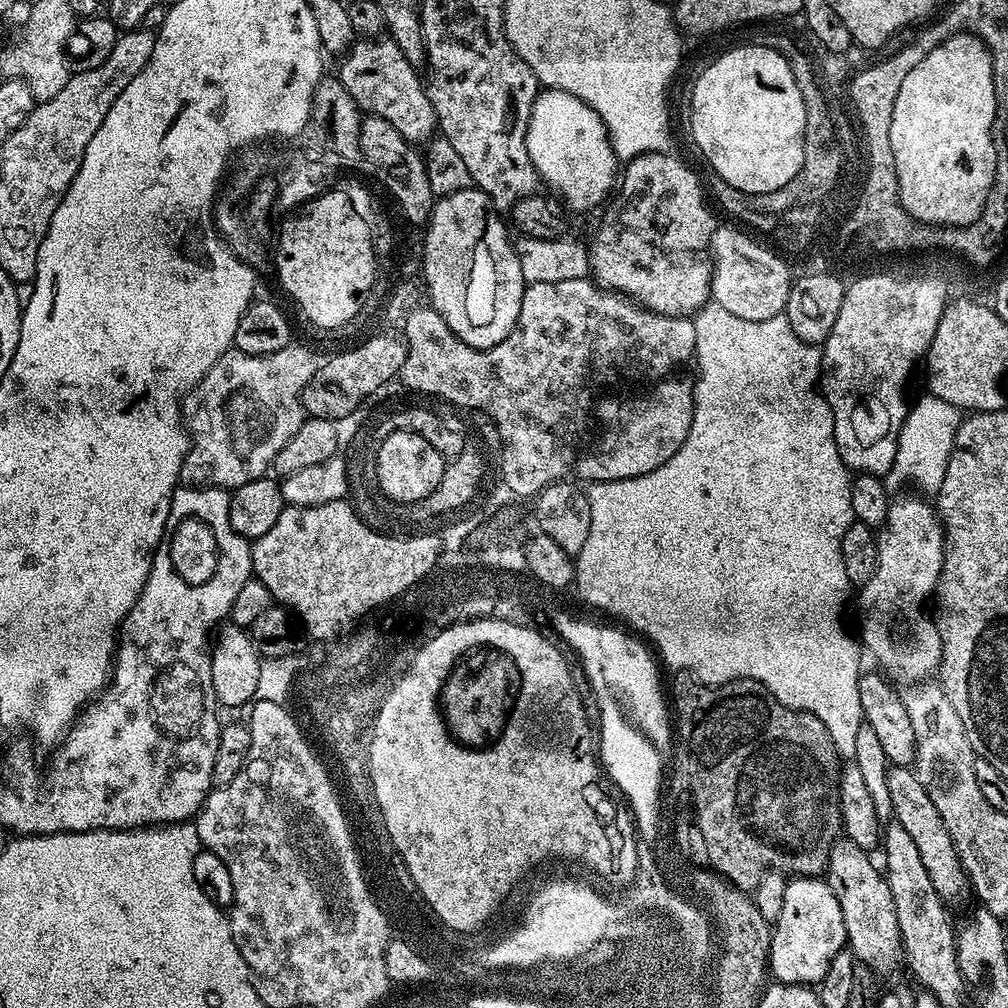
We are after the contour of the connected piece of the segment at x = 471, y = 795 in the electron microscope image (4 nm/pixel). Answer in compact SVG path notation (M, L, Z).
M476 619L468 621L462 625L456 625L452 632L445 632L440 636L440 640L435 640L431 646L425 649L424 656L417 659L414 666L410 666L410 675L408 680L403 679L399 687L393 687L389 697L386 698L382 706L382 714L378 714L378 723L376 724L376 737L370 742L370 766L368 774L371 777L373 794L376 795L377 804L380 807L381 814L384 816L385 828L388 831L389 838L392 840L392 847L395 848L397 855L404 861L408 868L410 878L413 879L414 886L420 891L421 897L432 908L432 912L441 920L447 928L452 928L460 933L475 933L475 928L480 928L496 912L496 907L508 896L508 891L512 888L512 880L520 880L527 874L531 868L539 866L543 860L577 860L580 864L585 864L592 872L597 872L604 880L609 880L612 884L631 885L636 876L636 846L638 843L638 832L634 827L634 820L627 811L619 812L616 809L614 801L608 797L606 789L600 785L600 776L602 780L602 768L598 763L598 752L594 747L594 729L587 724L585 711L582 708L582 702L579 701L578 693L574 690L571 681L571 670L569 661L564 661L564 656L543 636L540 632L535 632L532 626L523 624L511 624L510 621L495 619Z

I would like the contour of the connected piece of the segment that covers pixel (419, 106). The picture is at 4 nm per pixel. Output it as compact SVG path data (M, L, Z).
M357 39L339 64L338 75L342 86L350 90L354 102L367 115L390 122L390 126L413 146L423 145L433 139L438 125L425 81L416 73L419 72L417 65L408 61L406 54L402 54L392 39Z

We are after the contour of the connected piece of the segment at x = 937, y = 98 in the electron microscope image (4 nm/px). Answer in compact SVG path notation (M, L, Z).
M958 32L949 35L944 43L939 44L926 58L922 58L918 66L910 71L902 82L902 88L898 90L897 101L893 106L893 117L890 118L890 147L893 150L894 166L897 176L897 195L901 206L912 216L912 218L924 226L939 226L942 228L965 228L974 218L982 214L982 206L986 202L986 194L990 194L990 186L994 182L996 173L996 147L992 141L992 130L997 123L994 90L994 74L992 73L992 56L988 53L988 47L983 40L971 32Z

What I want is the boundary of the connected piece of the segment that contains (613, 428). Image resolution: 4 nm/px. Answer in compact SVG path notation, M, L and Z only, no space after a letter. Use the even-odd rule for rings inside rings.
M665 378L649 390L645 396L637 398L620 412L617 420L608 424L608 429L600 436L600 441L581 455L574 465L575 475L587 482L601 480L625 480L650 470L658 470L662 462L674 458L690 434L690 422L694 418L694 388L691 383L677 378Z

